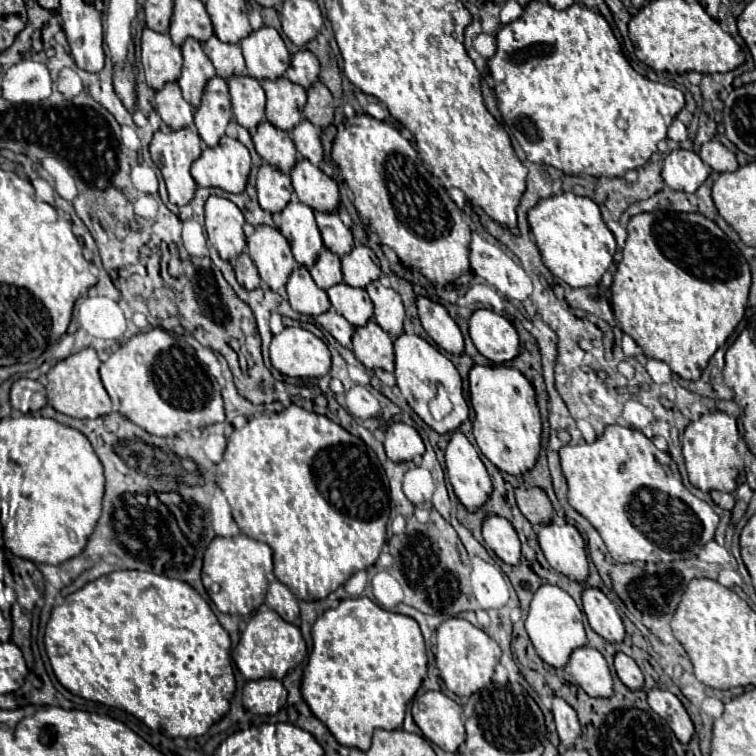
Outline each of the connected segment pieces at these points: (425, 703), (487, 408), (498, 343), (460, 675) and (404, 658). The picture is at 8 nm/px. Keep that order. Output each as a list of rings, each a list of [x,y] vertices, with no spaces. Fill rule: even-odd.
[[[426,691],[416,697],[412,717],[422,735],[448,753],[456,753],[466,739],[460,705],[440,691]]]
[[[472,367],[470,371],[470,399],[476,411],[474,437],[484,453],[502,473],[524,475],[528,473],[540,455],[540,411],[536,405],[536,393],[532,383],[512,367]]]
[[[478,309],[472,313],[470,321],[470,339],[474,347],[492,363],[508,363],[520,353],[518,333],[508,319],[490,311]]]
[[[450,617],[438,627],[436,639],[436,667],[444,685],[458,697],[470,697],[486,683],[490,683],[496,663],[500,661],[500,647],[482,629],[474,627],[462,617]]]
[[[348,597],[336,609],[328,609],[316,619],[312,639],[314,647],[302,677],[302,697],[334,739],[340,745],[368,751],[374,729],[400,729],[406,705],[426,677],[426,647],[418,623],[412,617],[378,607],[368,597]]]

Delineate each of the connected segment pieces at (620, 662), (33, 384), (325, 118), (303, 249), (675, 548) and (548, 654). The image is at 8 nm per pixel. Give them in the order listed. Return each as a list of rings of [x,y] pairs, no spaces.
[[[618,653],[616,659],[614,659],[614,667],[616,667],[616,673],[620,677],[620,681],[632,689],[632,691],[638,691],[644,687],[644,677],[642,677],[642,671],[640,667],[636,665],[634,659],[630,659],[628,655],[624,653]]]
[[[18,379],[12,383],[12,407],[22,413],[40,411],[46,405],[46,389],[40,381],[32,379]]]
[[[316,81],[308,89],[308,103],[304,107],[304,119],[308,119],[312,125],[316,125],[320,129],[328,127],[334,121],[332,93],[320,81]]]
[[[292,199],[282,211],[280,231],[288,239],[298,265],[310,269],[316,263],[318,253],[324,249],[318,225],[314,221],[314,211],[298,199]]]
[[[608,425],[594,443],[578,443],[574,447],[566,445],[560,449],[562,475],[568,483],[568,503],[600,533],[614,561],[662,563],[690,559],[696,557],[710,539],[714,539],[720,517],[706,501],[694,497],[682,485],[680,473],[676,471],[676,467],[670,467],[671,461],[667,452],[656,448],[638,429],[622,425]]]
[[[546,583],[534,593],[530,601],[530,611],[526,617],[526,631],[538,657],[542,657],[542,661],[546,661],[550,667],[560,669],[568,663],[570,653],[574,649],[586,645],[586,633],[584,633],[582,621],[584,621],[584,613],[576,605],[576,601],[560,587]]]

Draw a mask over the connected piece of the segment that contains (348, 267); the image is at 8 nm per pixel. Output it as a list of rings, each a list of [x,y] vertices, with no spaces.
[[[360,245],[342,257],[342,273],[346,285],[366,289],[366,285],[370,285],[370,281],[376,281],[382,271],[374,251],[366,245]]]

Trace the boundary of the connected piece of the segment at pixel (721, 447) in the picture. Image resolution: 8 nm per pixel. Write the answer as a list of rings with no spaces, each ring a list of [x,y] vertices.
[[[710,411],[702,415],[698,421],[692,421],[682,439],[682,455],[686,461],[688,479],[694,487],[700,491],[724,491],[732,493],[740,483],[744,483],[744,463],[736,451],[738,445],[738,427],[736,419],[722,413],[722,411]]]

